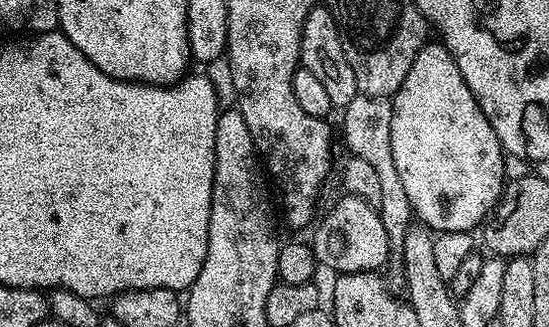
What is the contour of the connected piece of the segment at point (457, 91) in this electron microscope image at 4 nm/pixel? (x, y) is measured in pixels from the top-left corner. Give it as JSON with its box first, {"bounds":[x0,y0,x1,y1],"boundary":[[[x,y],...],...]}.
{"bounds":[392,45,504,233],"boundary":[[[423,45],[412,63],[412,71],[408,71],[408,79],[404,79],[404,83],[394,94],[392,104],[392,159],[395,160],[396,169],[400,173],[400,183],[404,183],[404,189],[411,201],[413,216],[421,224],[438,233],[469,233],[477,230],[491,216],[492,210],[503,196],[504,150],[496,131],[478,106],[468,83],[464,83],[464,75],[460,75],[460,67],[452,59],[445,45]]]}

